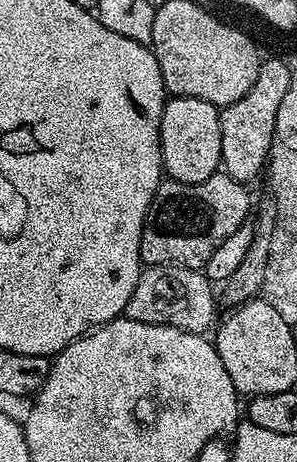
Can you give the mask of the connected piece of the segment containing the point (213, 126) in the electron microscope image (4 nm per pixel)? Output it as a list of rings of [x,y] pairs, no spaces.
[[[176,96],[167,99],[160,122],[162,166],[165,175],[181,184],[199,184],[219,171],[222,163],[220,150],[220,109],[200,98]]]

